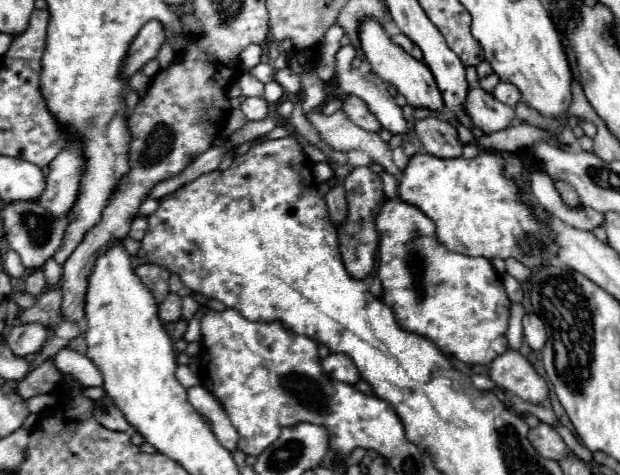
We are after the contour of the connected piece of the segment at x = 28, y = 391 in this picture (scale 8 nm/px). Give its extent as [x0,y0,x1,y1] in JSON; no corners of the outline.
[16,361,66,399]

